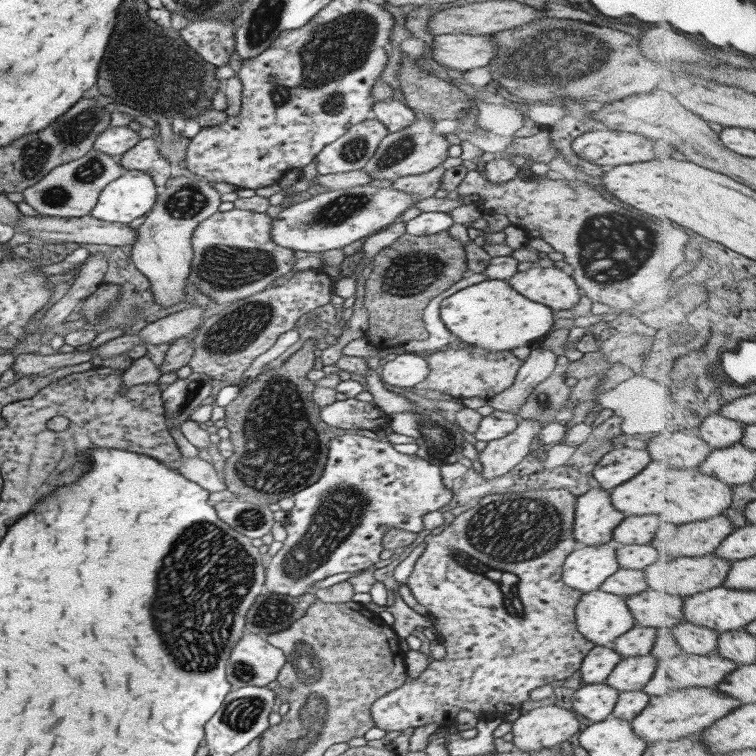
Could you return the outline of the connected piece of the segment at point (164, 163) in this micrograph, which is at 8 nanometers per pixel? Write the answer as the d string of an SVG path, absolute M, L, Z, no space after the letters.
M150 137L141 139L126 150L118 161L125 171L141 170L149 174L158 189L163 188L170 177L170 163L159 155L155 140Z

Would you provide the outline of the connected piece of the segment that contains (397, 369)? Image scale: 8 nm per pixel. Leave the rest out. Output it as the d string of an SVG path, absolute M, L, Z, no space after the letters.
M400 350L398 355L387 361L382 366L380 380L389 384L389 386L415 386L427 376L429 368L427 366L424 354L415 355L415 353L403 352Z

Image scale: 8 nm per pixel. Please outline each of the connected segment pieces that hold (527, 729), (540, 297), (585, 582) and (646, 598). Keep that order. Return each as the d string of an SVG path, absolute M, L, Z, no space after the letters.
M553 704L533 708L511 722L511 742L521 753L529 752L561 746L577 730L575 713Z
M531 267L510 276L507 283L527 299L561 311L577 304L580 290L575 281L556 267Z
M611 539L598 546L572 551L562 565L562 582L580 593L597 590L618 569L615 559L619 544Z
M645 589L625 596L625 605L634 624L644 627L675 628L687 620L684 613L684 596Z

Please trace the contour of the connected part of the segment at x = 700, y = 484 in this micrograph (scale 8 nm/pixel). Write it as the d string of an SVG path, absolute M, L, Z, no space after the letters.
M651 462L635 474L629 482L610 489L611 505L627 515L657 514L661 520L669 520L673 524L687 524L697 520L707 520L724 514L734 501L733 486L713 475L703 474L699 468L675 470L657 468L657 462Z

